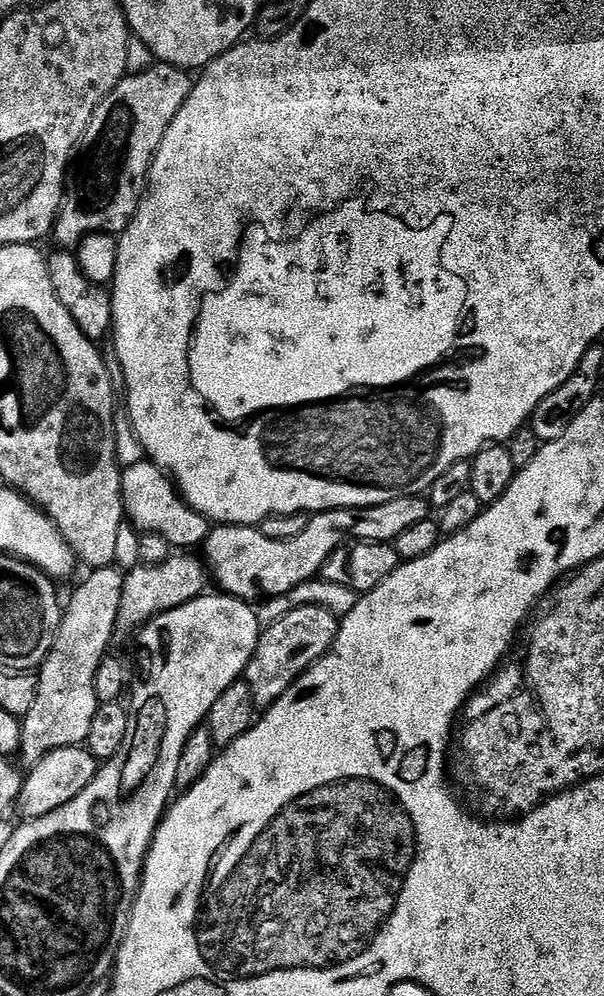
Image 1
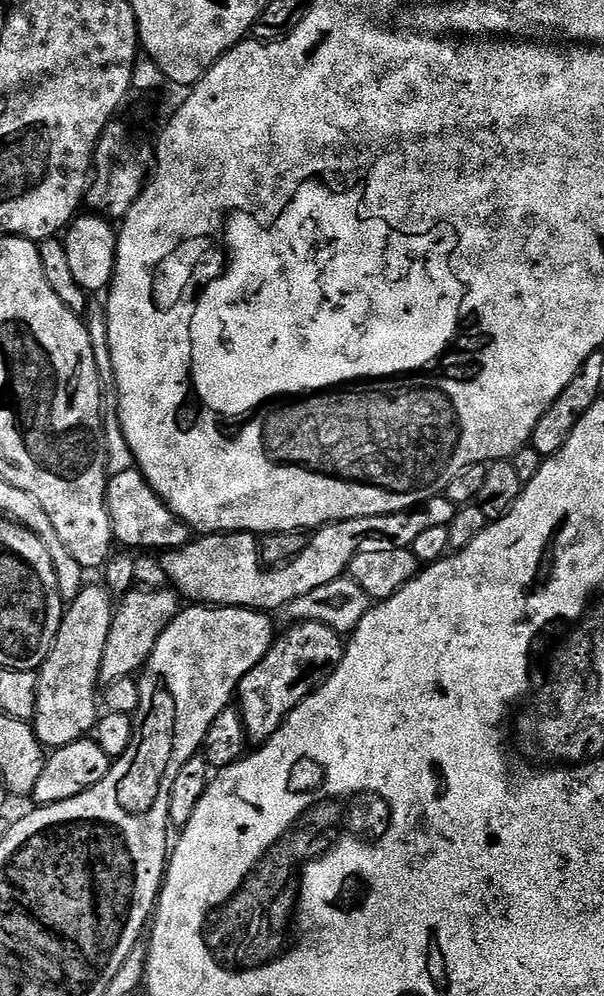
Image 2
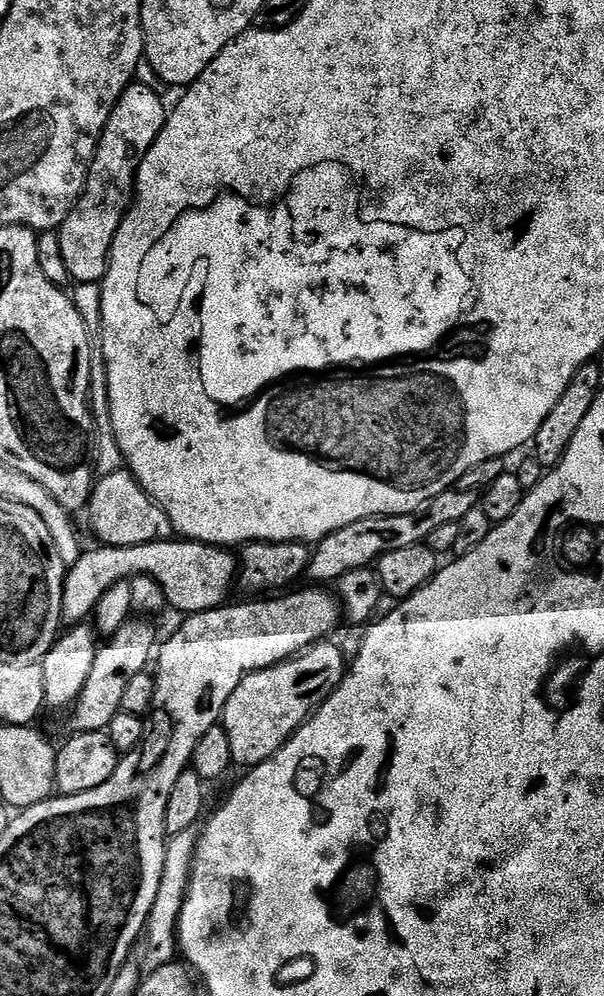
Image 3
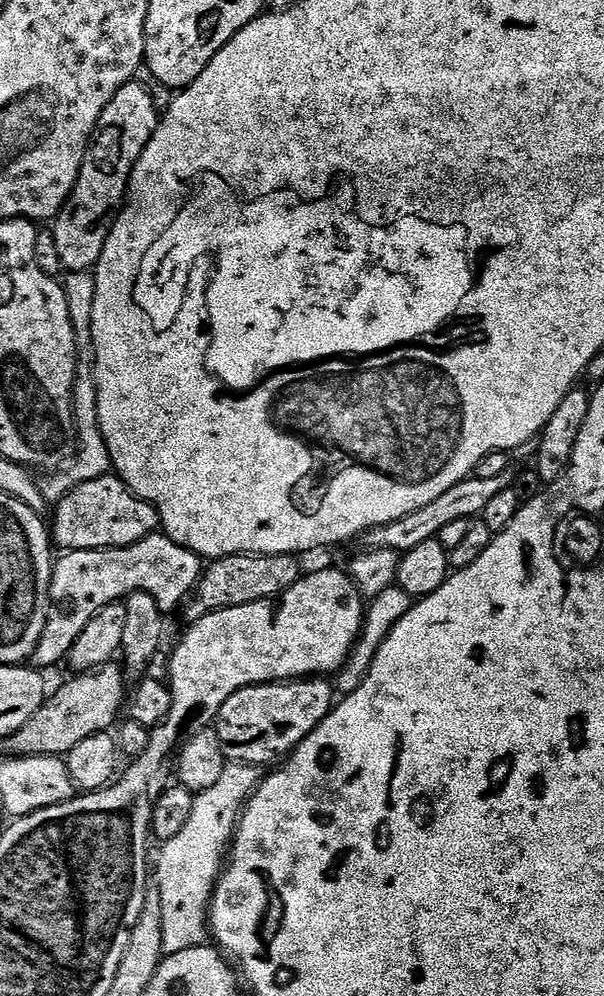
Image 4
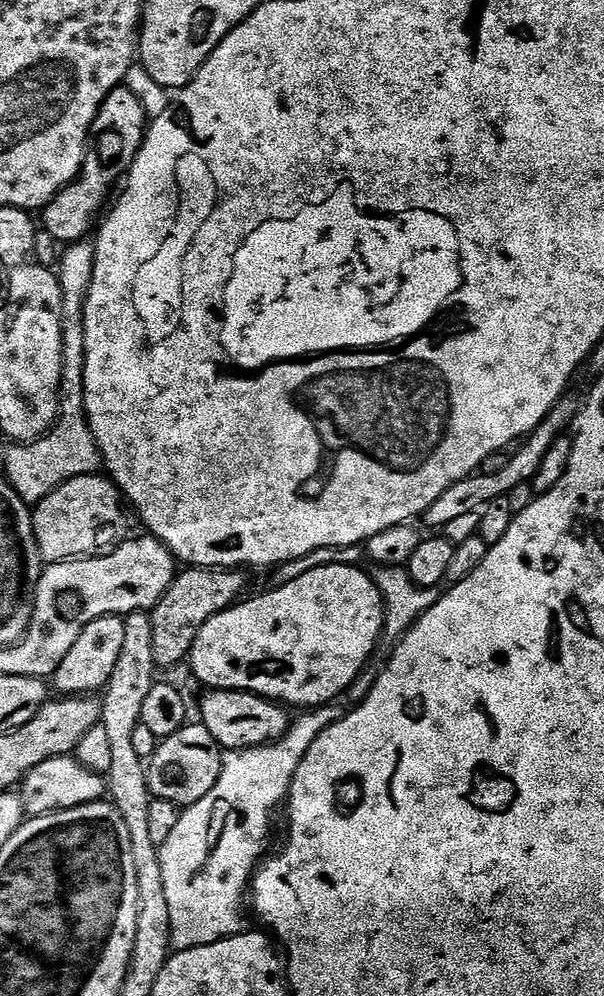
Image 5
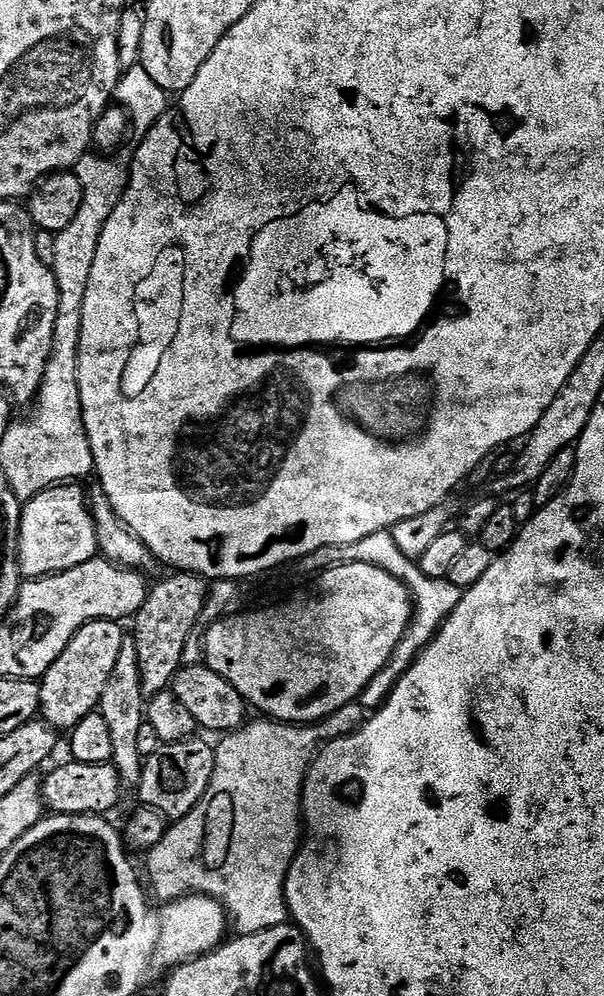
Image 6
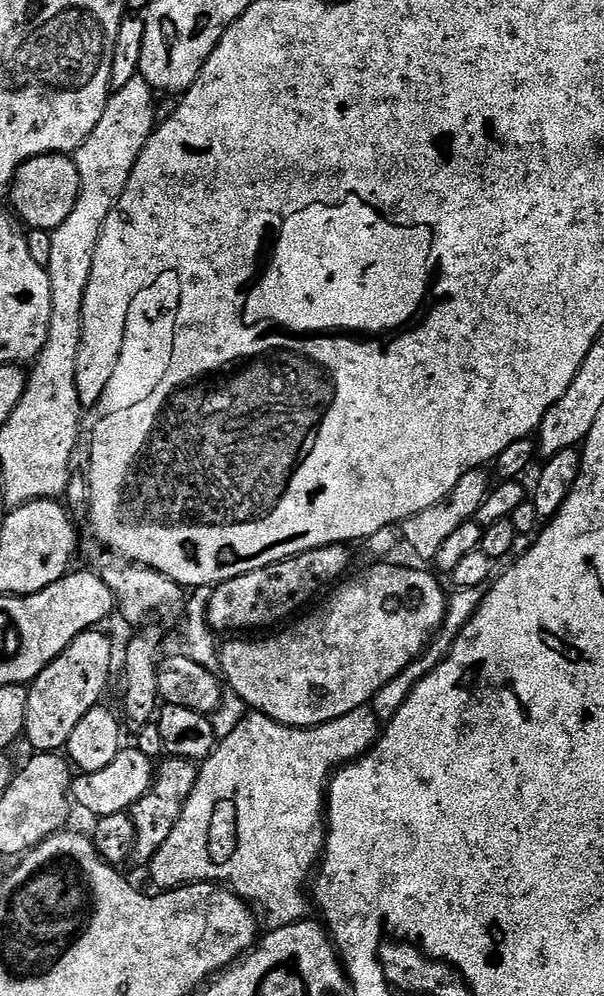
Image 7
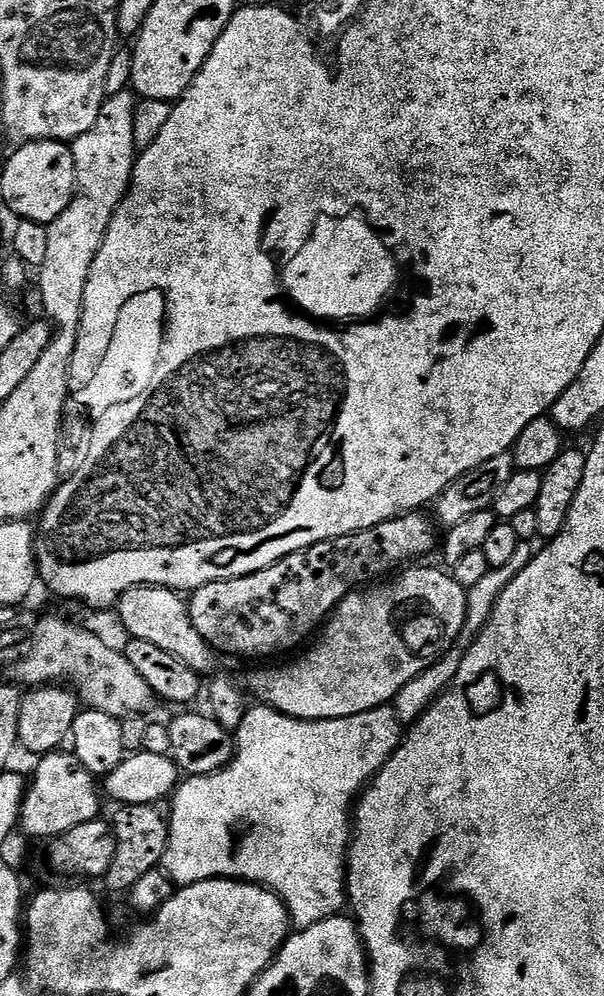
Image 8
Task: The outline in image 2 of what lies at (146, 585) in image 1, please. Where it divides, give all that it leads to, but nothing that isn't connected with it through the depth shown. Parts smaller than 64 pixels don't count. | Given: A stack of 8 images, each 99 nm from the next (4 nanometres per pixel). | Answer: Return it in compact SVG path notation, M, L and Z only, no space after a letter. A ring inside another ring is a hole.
M136 586L131 592L123 593L112 614L110 634L106 634L106 650L102 650L101 681L111 682L123 676L135 677L143 669L162 630L176 617L181 608L181 597L168 586L161 588Z

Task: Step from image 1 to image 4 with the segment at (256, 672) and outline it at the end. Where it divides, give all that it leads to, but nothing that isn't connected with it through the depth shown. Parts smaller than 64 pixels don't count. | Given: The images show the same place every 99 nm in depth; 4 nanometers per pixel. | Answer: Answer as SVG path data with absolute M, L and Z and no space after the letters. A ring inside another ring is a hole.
M324 678L252 684L238 690L226 698L214 721L225 761L253 766L275 765L292 753L328 717L333 707L334 688Z

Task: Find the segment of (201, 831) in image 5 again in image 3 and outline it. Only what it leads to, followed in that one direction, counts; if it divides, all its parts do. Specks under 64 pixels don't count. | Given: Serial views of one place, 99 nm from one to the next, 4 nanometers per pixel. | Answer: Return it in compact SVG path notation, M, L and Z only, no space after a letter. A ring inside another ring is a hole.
M191 831L178 834L167 841L158 898L154 898L154 906L150 910L148 922L144 925L142 939L138 944L138 952L140 948L138 963L145 973L158 970L177 959L180 911L184 905L184 895L188 893L188 878L192 874L192 860L196 856L197 839L197 833Z

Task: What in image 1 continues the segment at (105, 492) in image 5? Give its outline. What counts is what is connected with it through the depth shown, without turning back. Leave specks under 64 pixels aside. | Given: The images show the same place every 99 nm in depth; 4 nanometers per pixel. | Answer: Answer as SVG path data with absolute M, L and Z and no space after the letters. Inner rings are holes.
M145 458L134 466L123 469L120 474L120 489L127 523L141 533L153 532L176 550L196 550L203 545L210 531L210 521L198 510L194 510L184 501L173 479Z

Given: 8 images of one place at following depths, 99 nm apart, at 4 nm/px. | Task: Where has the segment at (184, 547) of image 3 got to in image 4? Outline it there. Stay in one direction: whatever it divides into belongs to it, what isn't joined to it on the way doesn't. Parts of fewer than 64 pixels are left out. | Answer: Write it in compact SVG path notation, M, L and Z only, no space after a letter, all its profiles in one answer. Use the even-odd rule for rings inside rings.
M153 534L134 542L125 548L105 548L104 550L86 550L85 552L65 551L64 556L55 561L48 595L48 621L46 630L34 650L31 663L37 669L52 668L56 663L67 661L68 651L74 646L78 634L86 630L86 622L94 618L107 604L119 604L127 600L130 594L145 592L158 602L158 610L172 614L176 607L183 605L196 590L202 571L201 557L188 548L178 546L170 537L163 534Z

